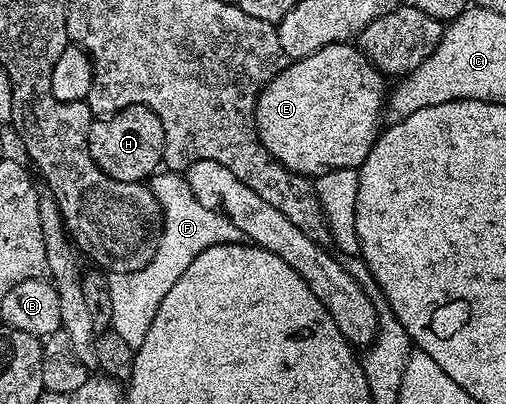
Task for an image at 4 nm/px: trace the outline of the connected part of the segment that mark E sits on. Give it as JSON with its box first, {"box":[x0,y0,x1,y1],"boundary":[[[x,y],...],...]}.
{"box":[255,43,388,178],"boundary":[[[354,43],[330,44],[317,50],[317,54],[309,54],[309,58],[290,61],[264,86],[255,107],[255,130],[272,158],[296,176],[318,178],[333,170],[358,170],[379,136],[379,119],[384,119],[388,99],[388,81]]]}

